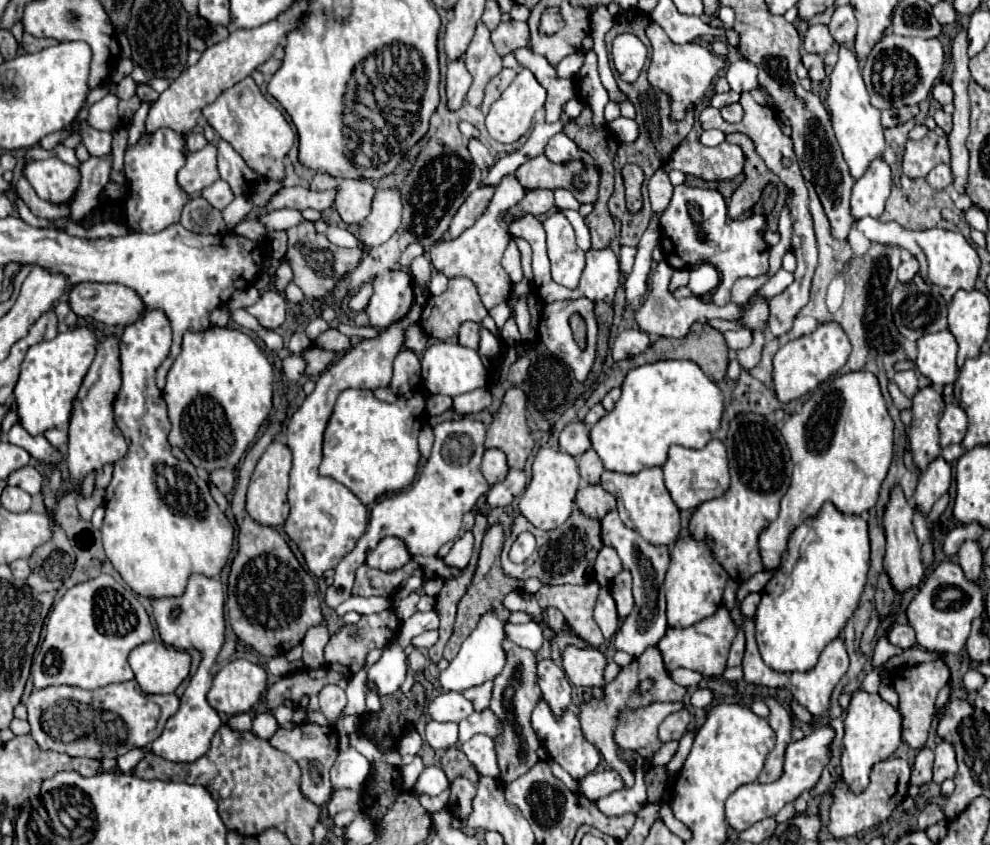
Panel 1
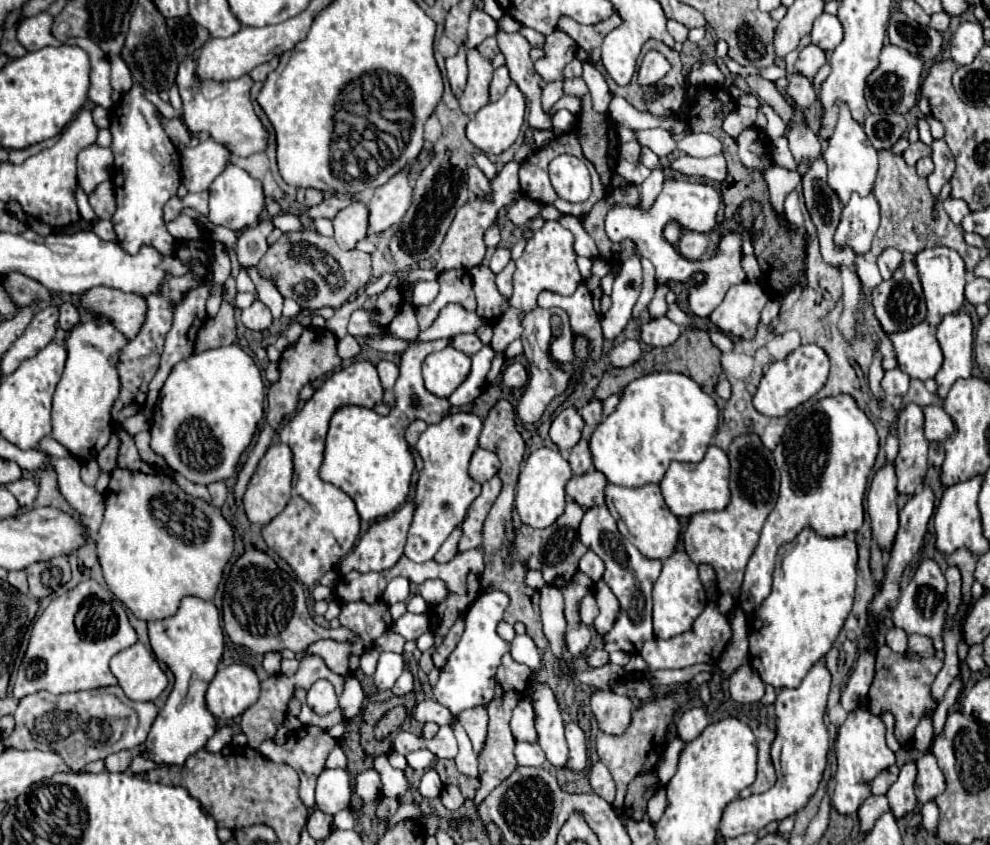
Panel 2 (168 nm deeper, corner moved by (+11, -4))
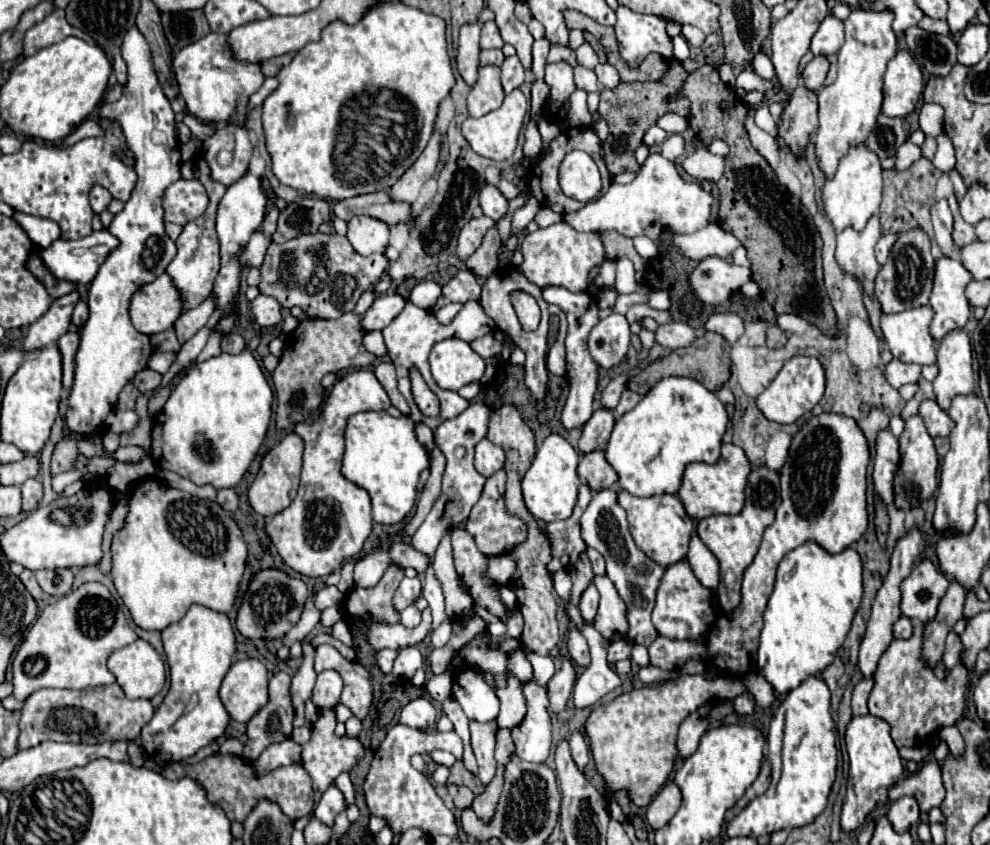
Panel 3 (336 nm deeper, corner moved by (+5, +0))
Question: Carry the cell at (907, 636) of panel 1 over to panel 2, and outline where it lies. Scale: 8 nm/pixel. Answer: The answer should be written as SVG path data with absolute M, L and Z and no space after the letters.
M891 627L885 635L885 641L895 653L905 653L905 649L907 649L907 633L899 627Z

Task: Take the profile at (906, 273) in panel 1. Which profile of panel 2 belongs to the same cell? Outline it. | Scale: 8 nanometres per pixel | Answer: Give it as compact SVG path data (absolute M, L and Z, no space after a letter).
M887 247L883 249L883 253L877 257L877 267L881 271L881 277L883 279L889 279L891 277L891 271L895 271L895 267L899 267L901 263L901 251L897 251L895 247Z

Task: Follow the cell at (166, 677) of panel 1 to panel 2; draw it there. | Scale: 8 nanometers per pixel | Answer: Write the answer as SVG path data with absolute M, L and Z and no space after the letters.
M139 641L111 659L111 673L131 701L155 701L167 687L167 675Z

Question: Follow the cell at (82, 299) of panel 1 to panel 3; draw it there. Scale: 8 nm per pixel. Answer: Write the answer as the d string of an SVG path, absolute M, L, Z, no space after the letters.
M161 275L151 283L141 285L129 303L133 327L139 333L155 335L175 325L181 315L181 297L169 275Z

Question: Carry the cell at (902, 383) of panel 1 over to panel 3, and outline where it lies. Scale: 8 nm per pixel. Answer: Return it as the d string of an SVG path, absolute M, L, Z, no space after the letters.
M893 359L887 367L885 367L885 379L889 381L891 387L899 389L901 385L907 383L917 383L921 375L921 365L915 363L901 363L899 359Z

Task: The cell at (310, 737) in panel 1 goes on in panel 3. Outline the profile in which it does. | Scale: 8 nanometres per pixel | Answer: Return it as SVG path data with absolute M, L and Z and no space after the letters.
M325 709L325 715L319 715L319 719L313 723L311 739L301 745L301 763L305 771L313 779L313 791L323 793L341 771L349 771L359 759L363 757L363 745L355 737L337 737L335 735L335 711Z

